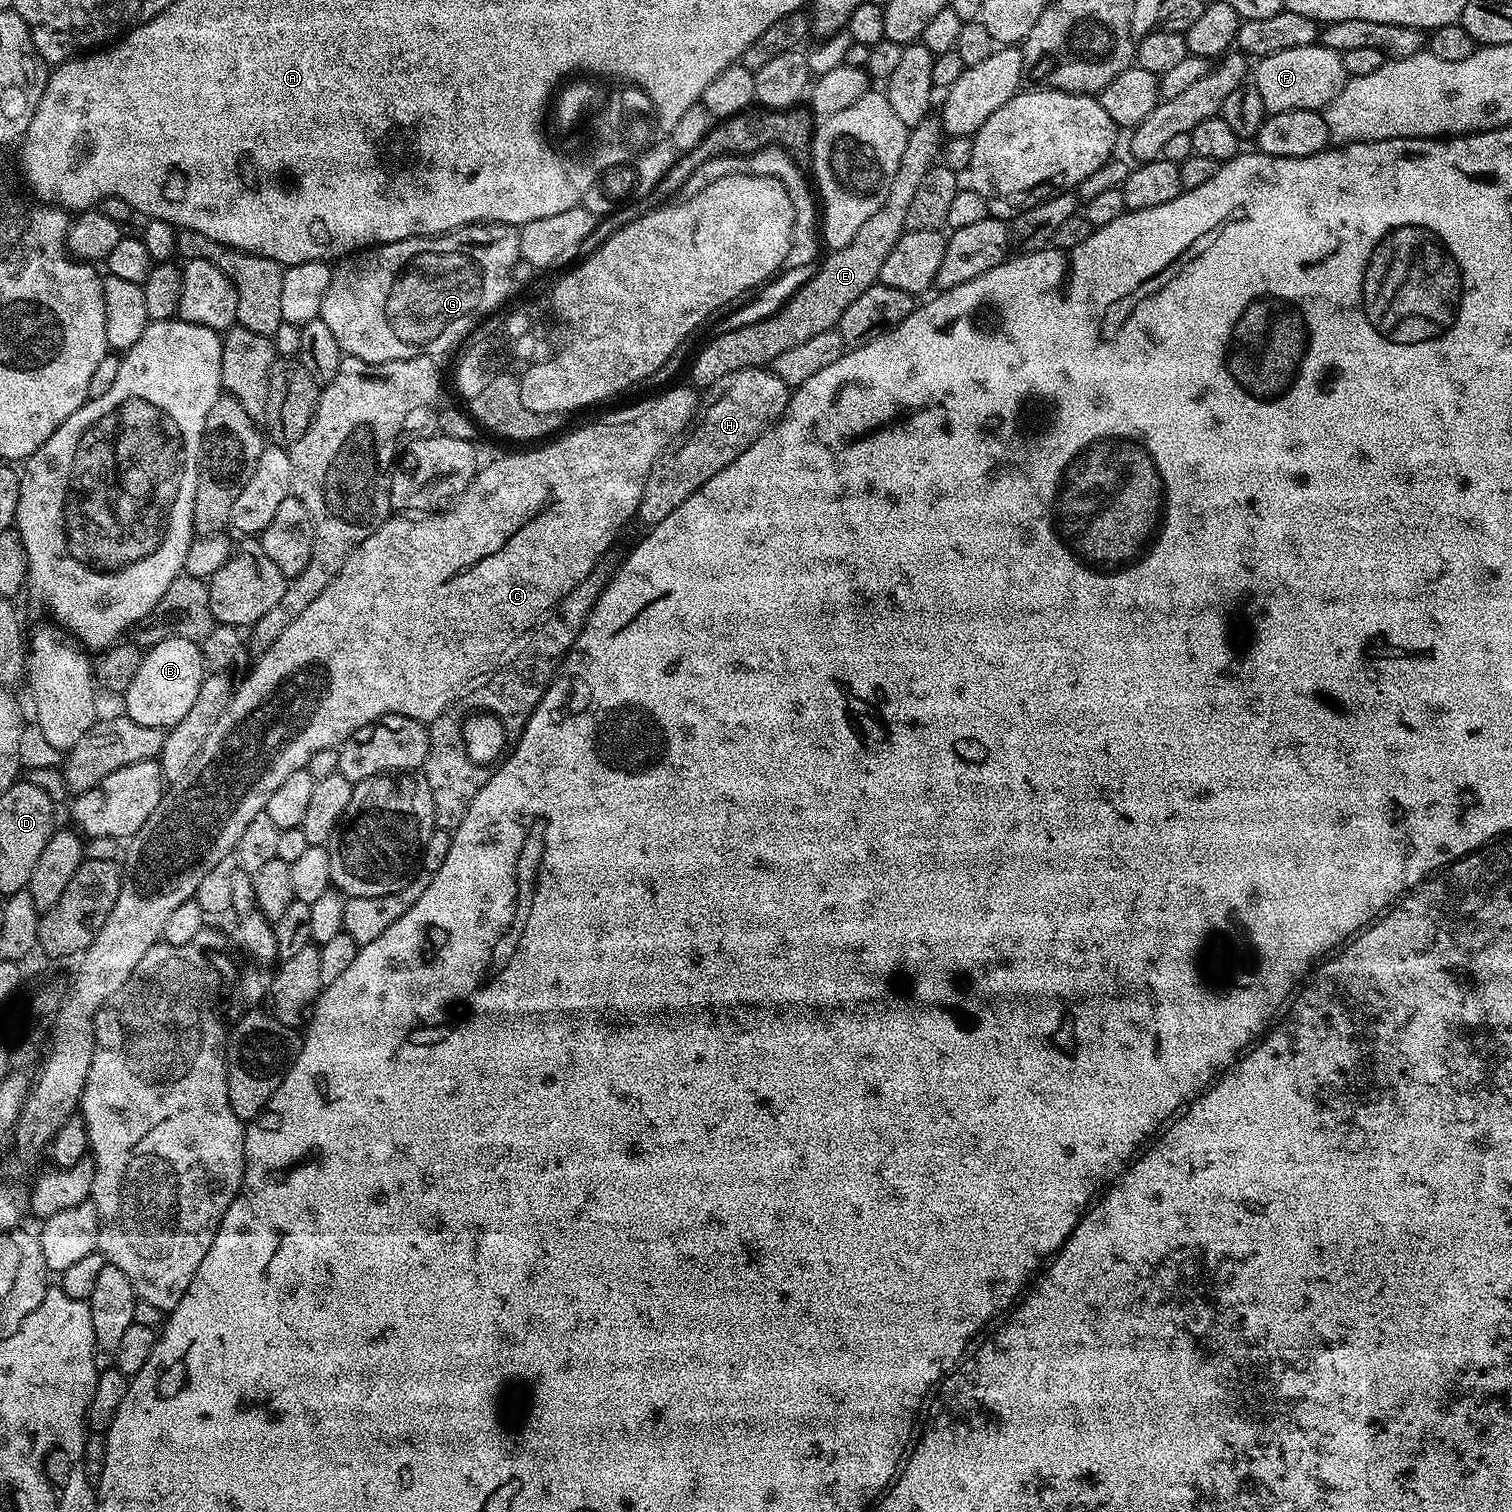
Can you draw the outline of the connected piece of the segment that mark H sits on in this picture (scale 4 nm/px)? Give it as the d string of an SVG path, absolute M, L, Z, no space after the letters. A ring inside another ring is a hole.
M768 366L738 370L713 382L696 409L696 417L672 441L670 450L654 462L642 490L642 502L635 519L641 520L644 526L651 526L674 514L674 510L682 506L690 494L694 494L694 490L706 486L718 470L726 470L738 454L745 452L779 420L786 410L789 395L788 384L782 382L782 378L778 378L778 374L774 374Z

